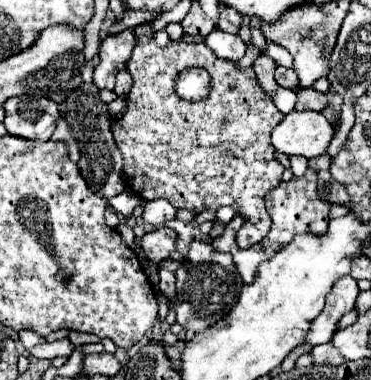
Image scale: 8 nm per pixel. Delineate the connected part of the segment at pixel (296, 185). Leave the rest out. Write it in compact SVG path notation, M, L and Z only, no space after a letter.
M307 170L307 174L303 178L293 178L289 182L283 182L279 184L277 188L273 188L271 192L267 192L267 212L273 220L273 226L267 234L267 238L263 238L259 244L243 250L237 246L235 242L235 220L231 220L225 228L225 232L215 238L211 244L215 246L215 250L219 252L229 252L233 254L233 260L237 264L237 270L243 278L245 284L253 282L253 276L255 276L255 270L257 266L267 260L267 258L273 258L287 242L291 242L297 234L315 234L315 236L323 236L327 232L327 224L329 224L329 204L319 200L317 198L317 172L315 170Z

